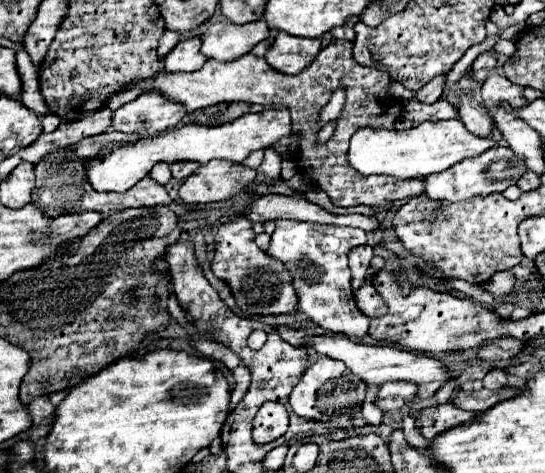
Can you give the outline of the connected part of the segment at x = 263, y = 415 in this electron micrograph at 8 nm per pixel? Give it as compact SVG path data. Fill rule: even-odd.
M267 402L263 408L259 408L255 422L253 422L253 442L257 444L267 444L277 440L287 432L289 426L289 416L283 404Z

